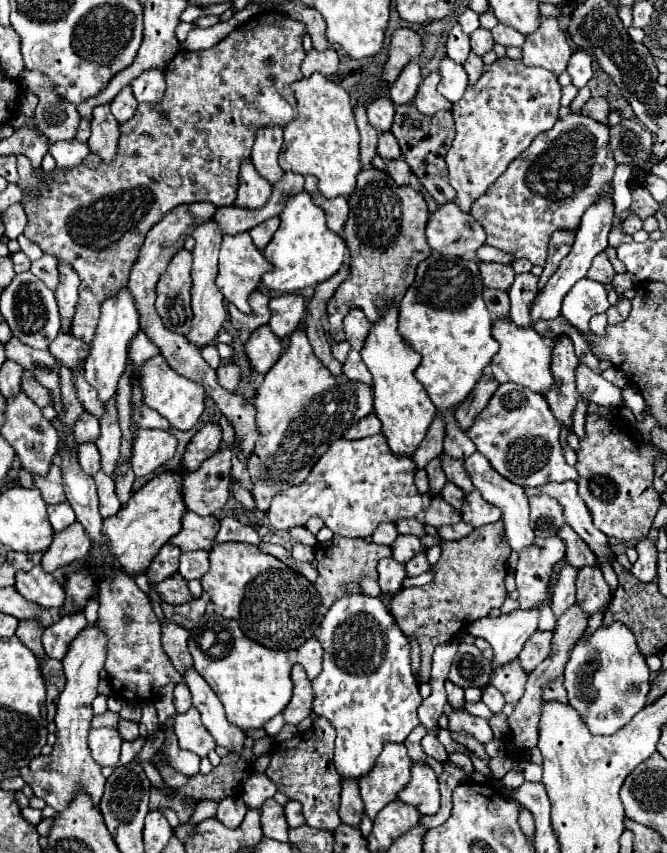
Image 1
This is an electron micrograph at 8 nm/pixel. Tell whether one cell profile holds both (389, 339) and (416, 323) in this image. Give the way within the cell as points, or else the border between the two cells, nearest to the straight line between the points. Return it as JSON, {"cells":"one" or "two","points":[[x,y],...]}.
{"cells":"two","points":[[397,304],[399,312],[398,332],[402,340],[421,356],[421,362],[418,368],[416,368],[415,377],[426,389],[434,406]]}

